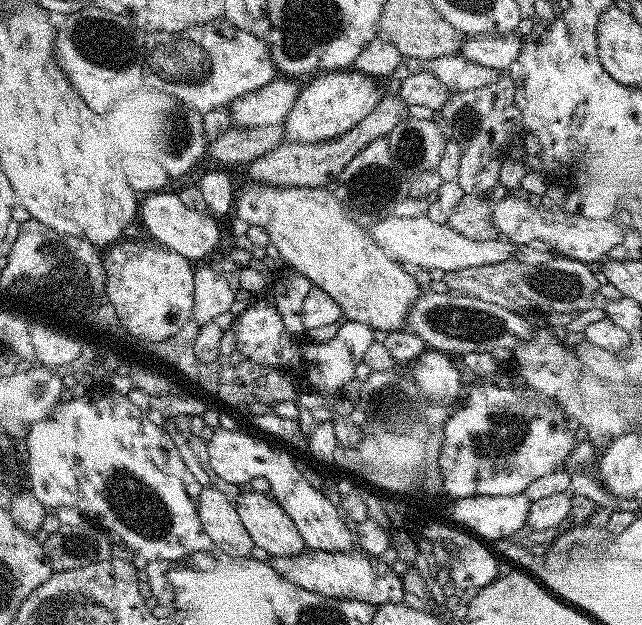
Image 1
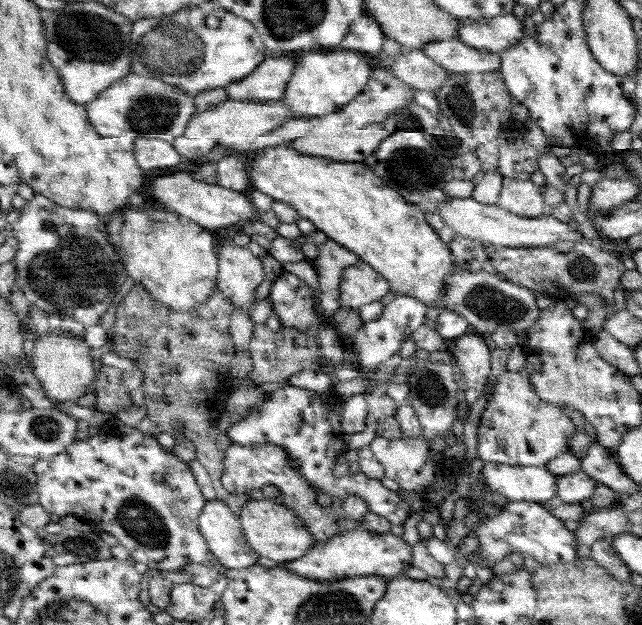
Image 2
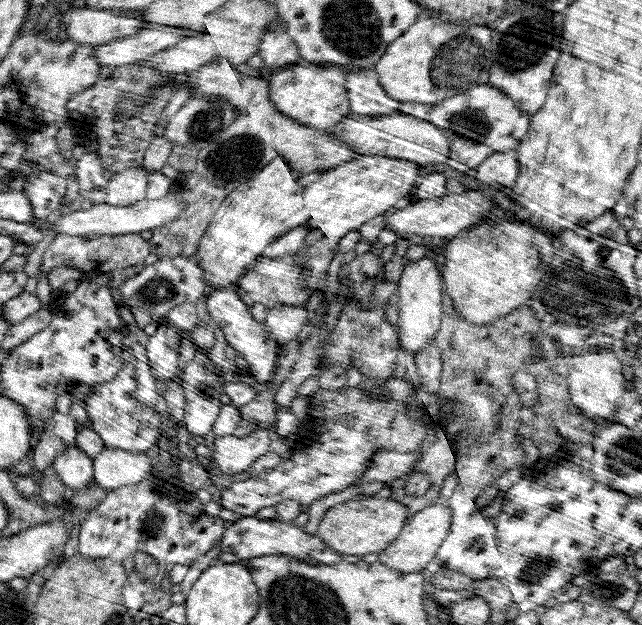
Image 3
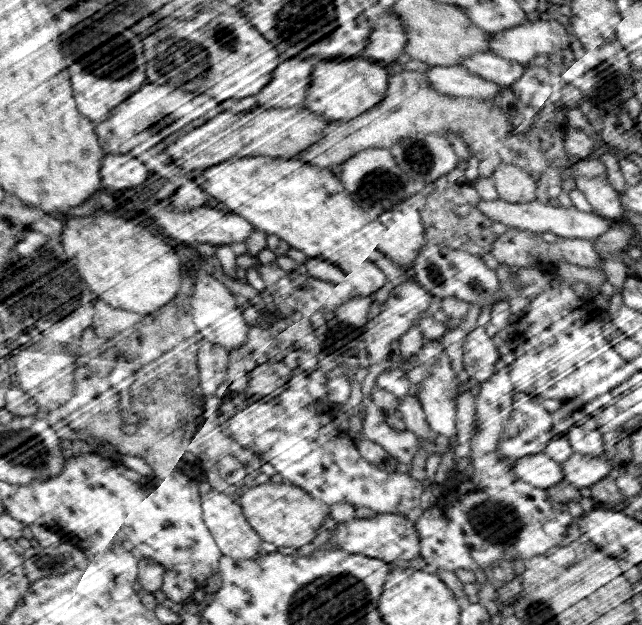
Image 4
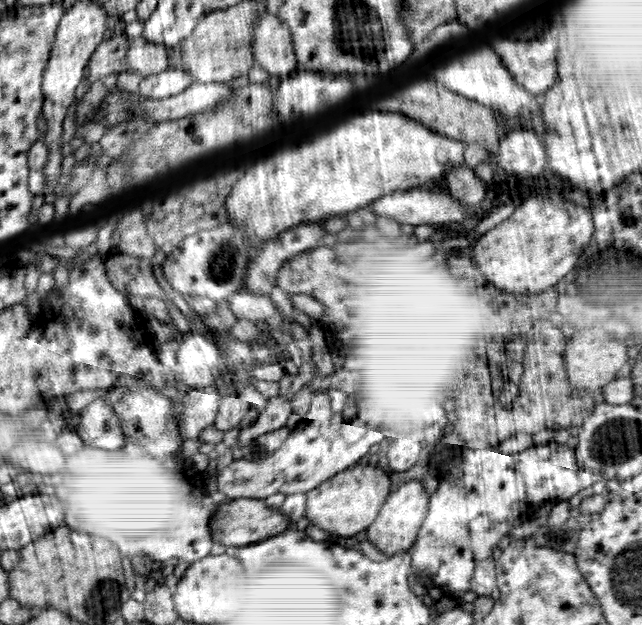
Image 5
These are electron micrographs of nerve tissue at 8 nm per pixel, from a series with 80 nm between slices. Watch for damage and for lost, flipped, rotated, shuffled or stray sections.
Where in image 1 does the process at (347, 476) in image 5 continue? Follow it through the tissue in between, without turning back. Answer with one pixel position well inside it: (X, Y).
(272, 527)

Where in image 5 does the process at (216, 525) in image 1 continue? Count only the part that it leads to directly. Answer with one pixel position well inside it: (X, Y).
(395, 525)

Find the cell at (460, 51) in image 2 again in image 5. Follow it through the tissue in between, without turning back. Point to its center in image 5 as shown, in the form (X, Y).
(171, 82)

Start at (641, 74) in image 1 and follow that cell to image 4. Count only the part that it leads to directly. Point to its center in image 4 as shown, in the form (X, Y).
(601, 28)

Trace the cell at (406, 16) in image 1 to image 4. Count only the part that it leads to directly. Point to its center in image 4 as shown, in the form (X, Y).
(437, 33)

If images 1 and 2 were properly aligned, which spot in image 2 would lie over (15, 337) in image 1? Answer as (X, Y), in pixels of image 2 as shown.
(15, 373)

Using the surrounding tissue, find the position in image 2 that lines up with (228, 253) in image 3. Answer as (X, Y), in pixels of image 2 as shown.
(406, 260)

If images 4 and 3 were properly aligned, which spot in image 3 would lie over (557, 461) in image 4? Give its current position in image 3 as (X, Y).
(92, 456)

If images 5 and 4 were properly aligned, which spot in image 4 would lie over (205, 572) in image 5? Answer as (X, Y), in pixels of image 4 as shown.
(429, 588)

